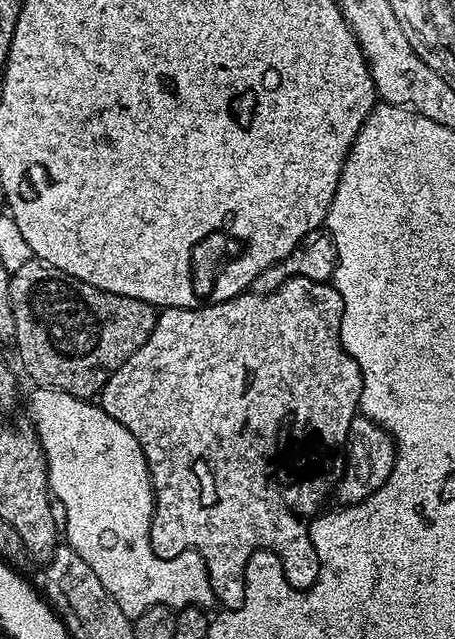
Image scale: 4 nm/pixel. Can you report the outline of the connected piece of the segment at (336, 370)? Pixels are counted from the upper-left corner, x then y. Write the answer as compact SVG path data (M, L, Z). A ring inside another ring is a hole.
M306 278L287 280L275 292L254 294L246 292L237 297L195 308L170 306L157 315L157 323L147 336L143 348L133 353L107 380L99 395L99 405L143 448L145 463L149 466L149 478L153 482L153 523L149 529L149 543L160 558L174 558L184 550L195 550L205 555L205 567L211 580L214 599L225 605L229 612L237 611L245 599L245 569L247 560L256 550L270 550L281 560L285 569L285 581L296 590L310 590L317 582L317 553L309 538L309 523L322 509L321 501L336 491L341 473L345 470L343 447L351 428L351 420L358 417L361 404L361 369L359 364L341 346L341 317L343 300L329 282L312 282Z

